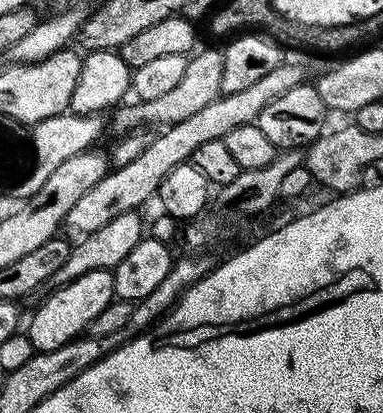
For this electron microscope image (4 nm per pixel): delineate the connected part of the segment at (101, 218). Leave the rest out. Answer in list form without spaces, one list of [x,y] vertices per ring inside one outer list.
[[[284,61],[279,67],[272,69],[272,73],[260,77],[256,85],[248,85],[248,89],[240,89],[240,93],[221,94],[216,101],[204,105],[204,109],[199,109],[193,117],[159,130],[154,136],[152,145],[145,149],[140,157],[129,161],[128,165],[107,171],[102,179],[96,181],[84,193],[68,213],[65,226],[71,227],[72,230],[78,231],[79,236],[83,236],[100,229],[100,225],[108,225],[108,221],[112,221],[112,217],[120,217],[120,213],[142,209],[149,199],[153,200],[157,196],[164,177],[168,177],[168,173],[172,173],[176,165],[189,163],[192,153],[196,153],[200,145],[224,138],[228,133],[232,133],[232,129],[236,129],[236,125],[255,122],[264,105],[280,97],[280,93],[288,93],[288,89],[296,89],[296,85],[300,85],[303,81],[301,65]]]

